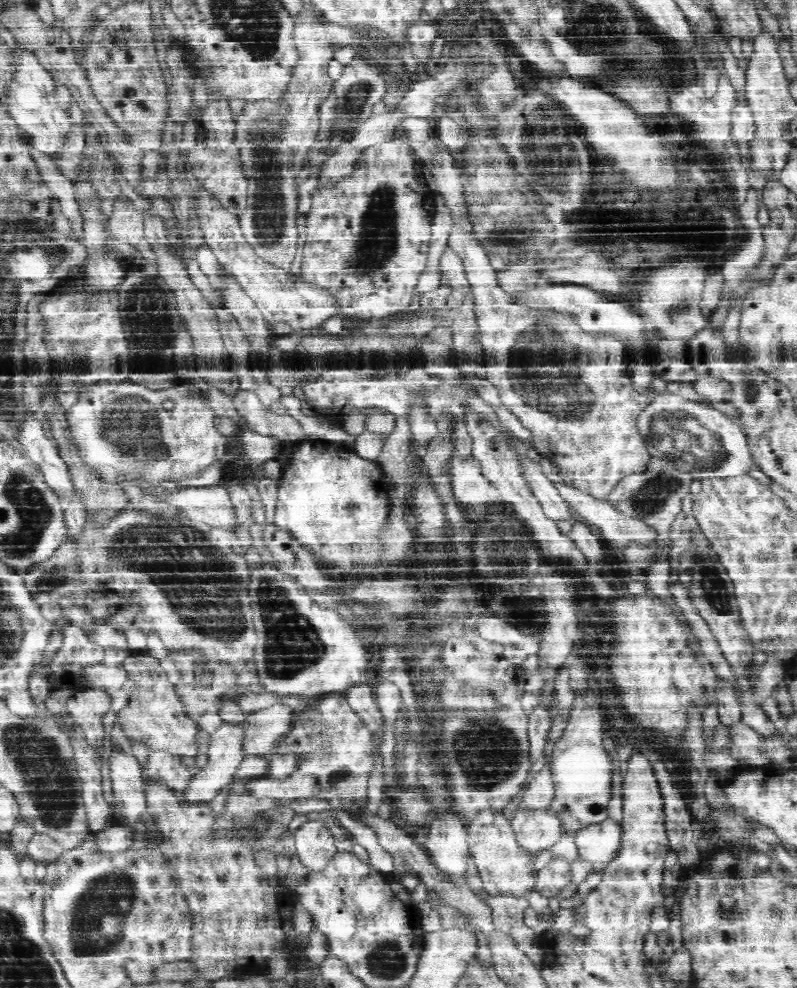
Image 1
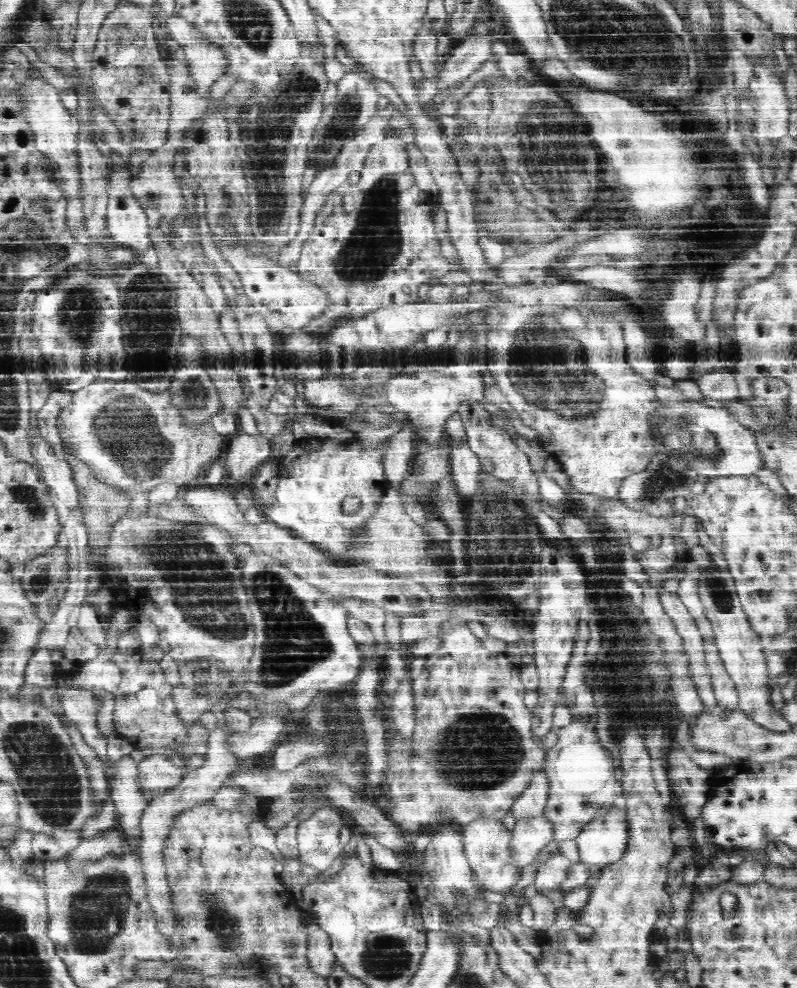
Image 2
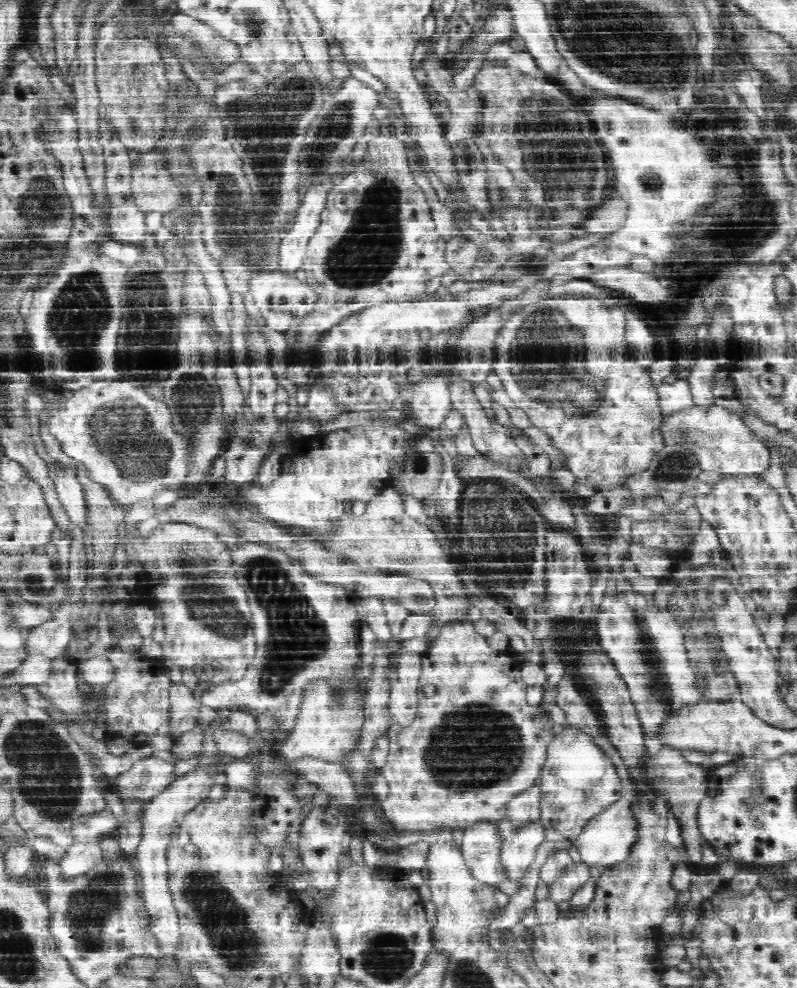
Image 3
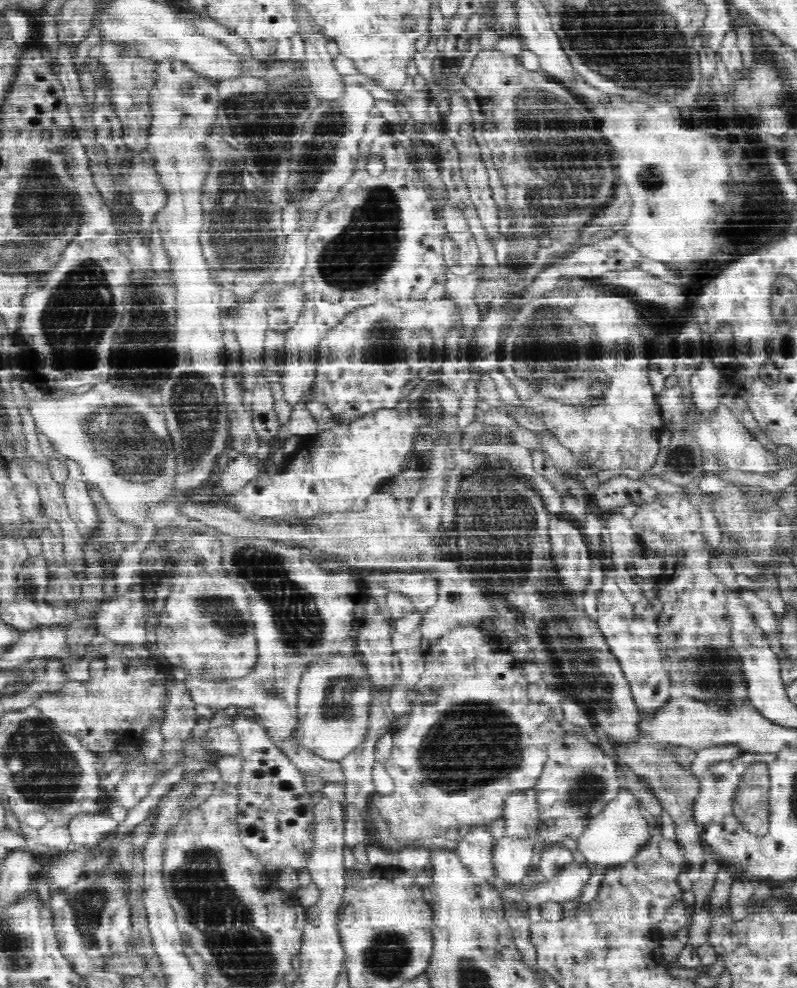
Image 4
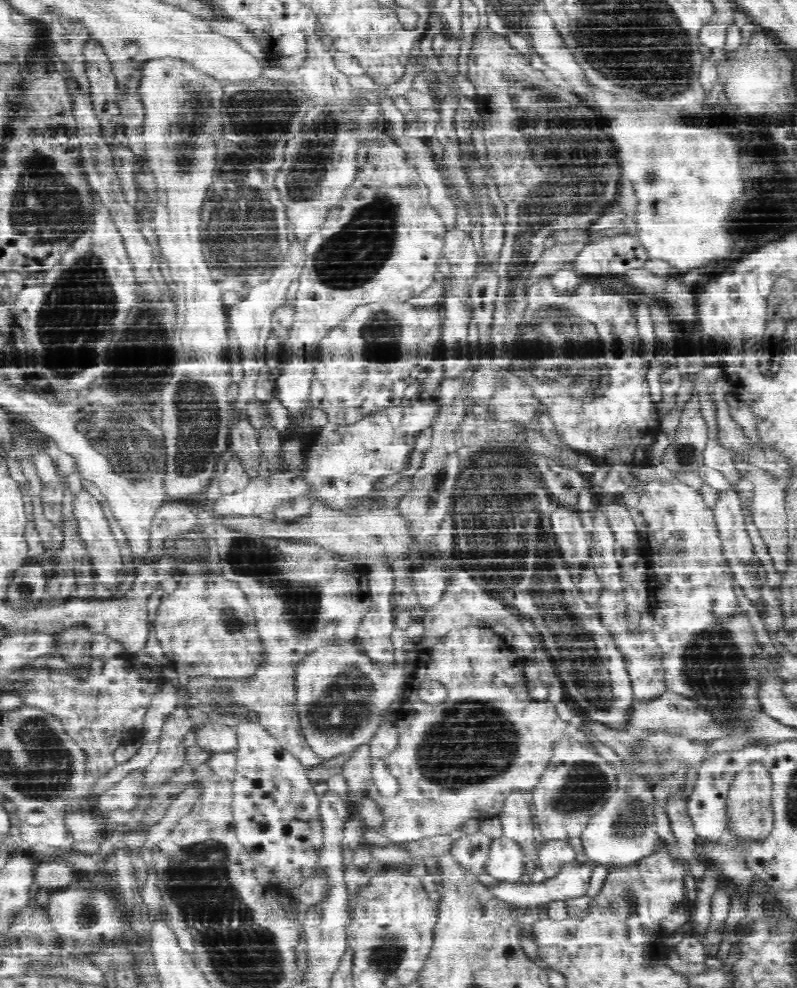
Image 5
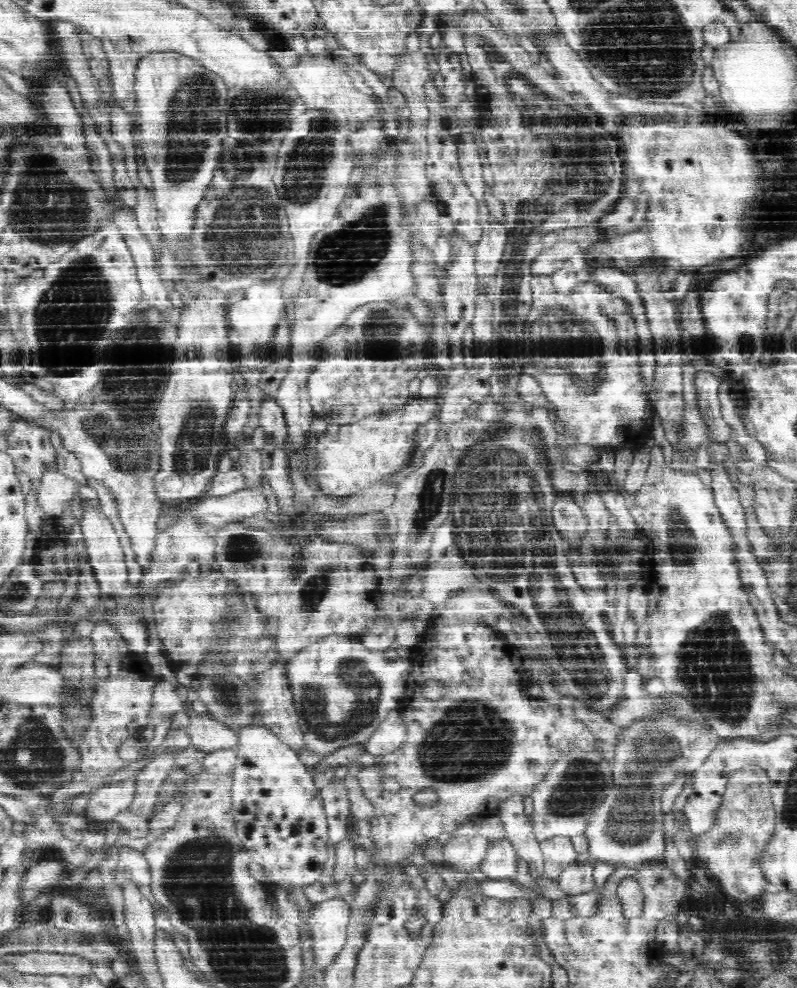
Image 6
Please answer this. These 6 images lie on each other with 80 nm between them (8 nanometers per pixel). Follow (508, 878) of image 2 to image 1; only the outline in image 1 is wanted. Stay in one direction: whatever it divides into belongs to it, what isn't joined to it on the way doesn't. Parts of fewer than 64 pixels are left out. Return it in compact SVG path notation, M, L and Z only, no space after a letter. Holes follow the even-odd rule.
M480 813L479 817L466 824L466 841L468 856L472 858L483 887L490 895L520 896L534 890L535 875L531 872L533 859L520 852L511 824L502 813Z

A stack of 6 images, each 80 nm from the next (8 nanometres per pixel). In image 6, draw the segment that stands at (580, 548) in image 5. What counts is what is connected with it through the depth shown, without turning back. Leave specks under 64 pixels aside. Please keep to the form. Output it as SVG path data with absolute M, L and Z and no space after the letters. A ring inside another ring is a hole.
M559 492L554 501L554 522L560 532L564 532L566 540L576 540L586 532L586 518L578 502L572 498L570 492Z

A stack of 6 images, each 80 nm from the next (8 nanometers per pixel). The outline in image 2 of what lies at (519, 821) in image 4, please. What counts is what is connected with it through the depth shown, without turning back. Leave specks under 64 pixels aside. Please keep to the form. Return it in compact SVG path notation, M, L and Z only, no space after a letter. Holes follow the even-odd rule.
M543 771L535 774L528 788L519 794L510 806L510 813L518 821L542 818L548 796L548 781Z

